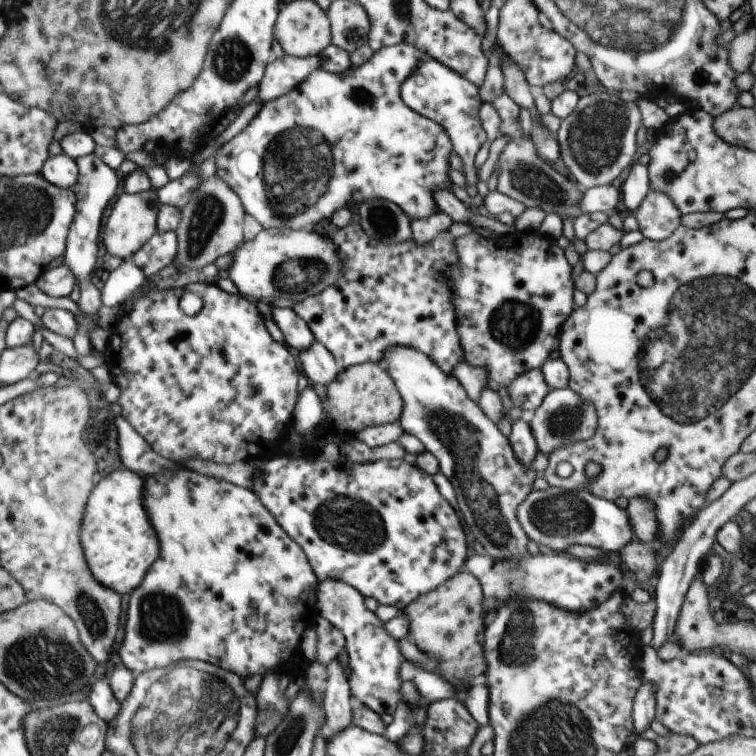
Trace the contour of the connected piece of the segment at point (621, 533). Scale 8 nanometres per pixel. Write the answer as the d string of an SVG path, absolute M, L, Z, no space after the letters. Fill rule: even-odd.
M549 486L534 490L518 506L518 522L530 540L564 552L572 544L588 545L605 552L620 552L626 544L636 540L627 510L614 502L590 494L586 488L566 490Z

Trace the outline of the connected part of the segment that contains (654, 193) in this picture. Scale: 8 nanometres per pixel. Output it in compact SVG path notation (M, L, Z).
M649 188L648 194L632 214L638 221L639 230L644 238L664 240L674 234L680 226L681 212L674 206L664 192Z

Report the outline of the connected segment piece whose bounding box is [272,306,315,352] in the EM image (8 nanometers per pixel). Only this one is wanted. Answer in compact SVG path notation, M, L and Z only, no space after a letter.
M272 307L272 320L282 331L287 346L296 348L298 352L304 352L314 344L315 338L308 324L294 312L293 308Z

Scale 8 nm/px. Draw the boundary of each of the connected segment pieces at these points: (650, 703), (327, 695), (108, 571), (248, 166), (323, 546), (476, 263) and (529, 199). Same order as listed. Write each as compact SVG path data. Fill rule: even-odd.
M645 682L640 685L636 696L634 697L634 704L632 710L632 724L634 733L637 738L650 728L652 720L655 719L656 708L656 686L654 682Z
M337 658L327 665L327 680L322 696L325 735L338 734L340 730L352 725L353 708L349 678Z
M126 467L103 476L102 482L98 482L98 488L94 488L94 496L89 496L89 506L86 508L86 552L90 552L90 568L94 568L94 580L114 592L120 592L122 596L141 586L148 568L160 556L158 538L154 536L154 530L148 522L150 518L144 510L143 476Z
M402 43L377 50L365 64L354 68L354 70L352 69L352 74L341 76L338 73L326 72L324 69L313 70L288 94L264 103L248 126L217 150L216 176L220 177L234 190L235 194L240 198L246 214L254 216L264 229L289 228L290 230L312 232L318 222L330 219L336 210L348 207L350 202L354 202L357 206L361 202L366 202L366 200L376 199L389 200L397 204L404 211L404 214L408 216L410 223L412 220L424 220L428 216L434 216L439 211L438 204L436 204L436 200L432 196L434 190L450 191L452 188L449 169L453 146L446 130L438 122L434 122L434 120L430 120L408 108L400 96L402 83L410 74L414 74L414 70L420 66L420 62L425 61L425 58L427 57L414 44Z
M288 454L282 457L270 459L268 464L255 476L251 490L260 498L260 502L268 508L268 512L274 516L274 520L282 526L284 532L302 548L317 579L326 580L334 578L350 584L356 588L362 596L374 598L380 605L392 605L402 612L408 604L414 602L422 594L428 594L438 588L443 582L452 578L458 571L464 568L467 559L469 541L464 533L462 520L454 507L440 494L432 475L426 473L417 465L411 465L402 460L377 460L366 464L352 463L344 458L340 462L328 462L322 460L319 455L316 460L292 460Z
M472 230L456 238L454 246L458 264L448 266L444 276L450 278L448 286L452 286L452 304L458 324L456 330L464 352L464 361L483 368L487 375L485 389L498 392L501 387L508 388L520 374L540 369L550 354L559 349L561 326L575 309L572 267L558 244L552 244L546 235L530 234L530 231L512 236L507 233L500 235L500 238L484 240Z
M502 93L497 98L494 98L491 104L494 106L494 110L498 112L500 120L502 120L499 128L503 135L502 137L498 137L498 139L506 140L508 142L508 144L504 146L502 154L498 156L498 168L500 168L500 172L498 172L495 188L502 192L502 194L505 194L514 200L518 200L518 202L522 202L526 208L540 208L546 212L546 214L557 213L562 220L567 218L574 220L574 218L582 216L584 212L580 210L578 204L580 204L580 200L582 200L582 196L584 196L584 190L581 189L578 182L575 182L569 176L562 174L562 172L556 171L548 164L548 162L544 162L544 160L538 156L538 152L536 152L534 141L531 138L524 138L522 126L520 126L520 122L518 122L518 114L520 114L521 107L506 93Z

